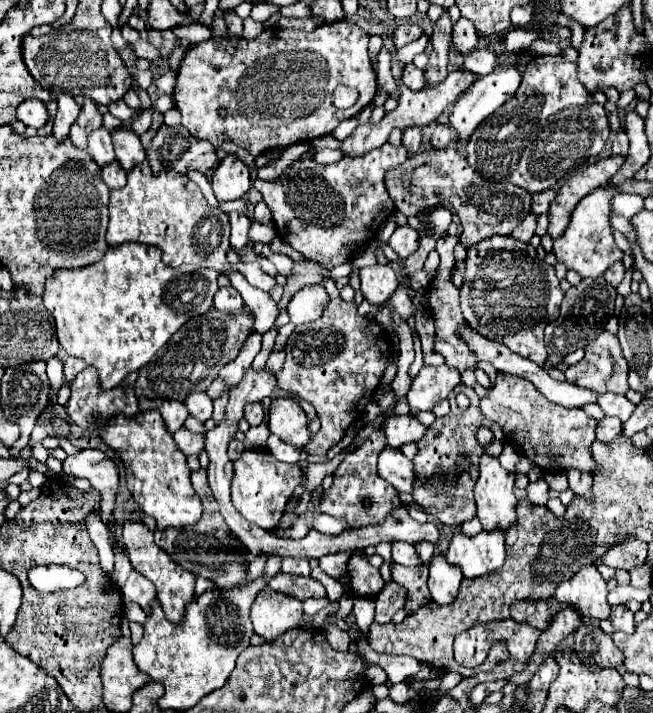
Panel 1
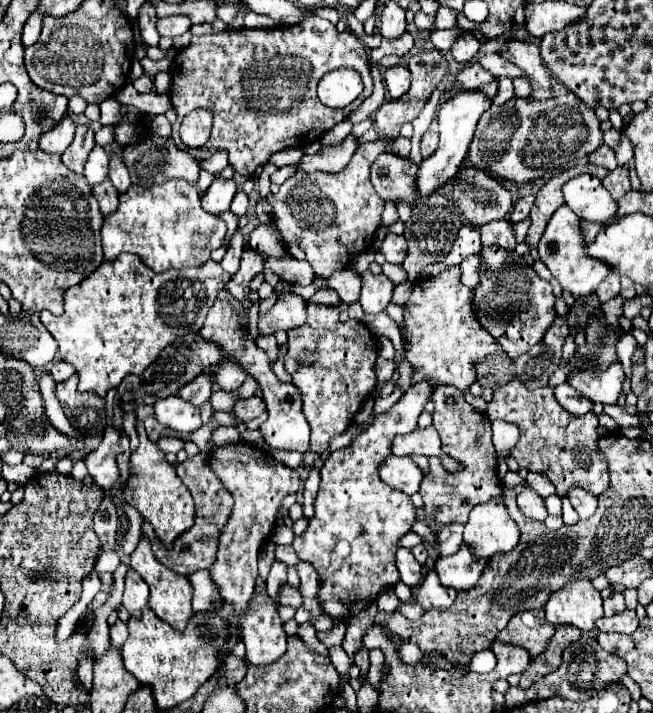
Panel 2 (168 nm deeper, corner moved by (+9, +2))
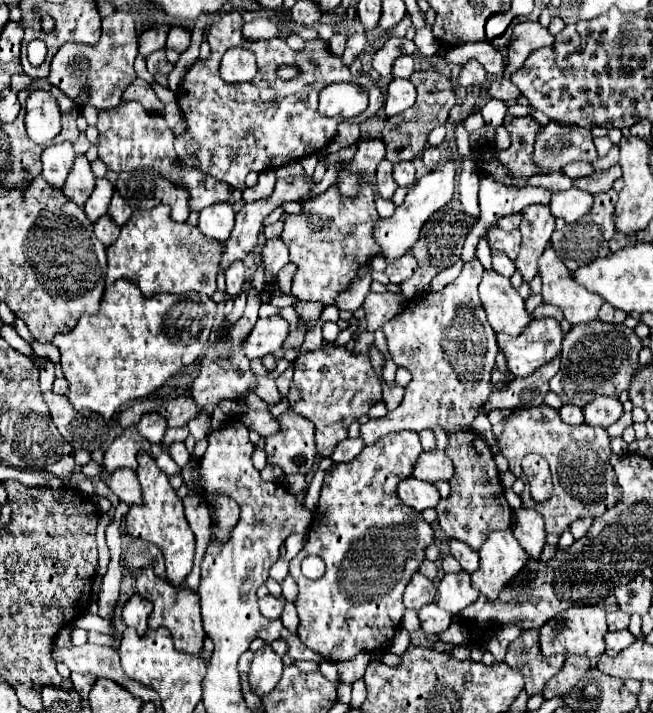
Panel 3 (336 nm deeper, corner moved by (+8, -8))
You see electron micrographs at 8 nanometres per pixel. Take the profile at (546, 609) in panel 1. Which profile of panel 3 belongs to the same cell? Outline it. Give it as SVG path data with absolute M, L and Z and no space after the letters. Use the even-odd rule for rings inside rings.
M525 630L509 648L505 654L505 664L513 668L521 668L525 678L525 692L527 696L541 694L547 680L551 680L559 668L563 666L563 656L551 656L549 660L543 658L539 652L539 632L537 630Z

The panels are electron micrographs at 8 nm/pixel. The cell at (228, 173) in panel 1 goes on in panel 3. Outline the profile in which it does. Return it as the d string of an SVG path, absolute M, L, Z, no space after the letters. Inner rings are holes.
M213 204L199 212L197 228L207 238L225 242L233 230L233 218L235 218L235 212L233 212L231 204Z

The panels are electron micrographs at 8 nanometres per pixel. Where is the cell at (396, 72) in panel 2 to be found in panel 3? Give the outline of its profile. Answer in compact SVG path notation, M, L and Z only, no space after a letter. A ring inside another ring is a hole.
M393 78L389 88L387 88L387 98L385 98L385 116L397 116L399 112L411 108L411 104L415 102L415 86L409 80L401 80L401 78Z

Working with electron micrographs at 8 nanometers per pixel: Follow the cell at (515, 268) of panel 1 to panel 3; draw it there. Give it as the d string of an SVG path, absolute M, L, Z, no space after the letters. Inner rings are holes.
M541 318L531 320L519 336L497 334L499 348L507 356L507 366L515 378L525 378L535 372L547 360L553 360L561 352L563 332L557 320Z

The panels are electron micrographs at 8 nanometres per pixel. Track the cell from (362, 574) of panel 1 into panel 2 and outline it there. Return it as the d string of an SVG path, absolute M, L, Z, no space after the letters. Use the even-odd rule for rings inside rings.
M418 382L418 386L412 384L388 412L376 416L366 432L356 436L346 448L332 452L322 466L322 484L314 500L314 516L310 518L308 530L294 538L294 550L300 560L308 560L318 570L322 610L336 620L356 616L362 608L372 604L382 590L394 586L400 580L394 564L394 554L398 550L398 538L412 530L416 510L410 502L410 496L382 484L378 476L378 464L390 454L390 444L396 434L408 434L416 428L416 420L424 410L424 404L430 400L430 394L432 392L426 382Z

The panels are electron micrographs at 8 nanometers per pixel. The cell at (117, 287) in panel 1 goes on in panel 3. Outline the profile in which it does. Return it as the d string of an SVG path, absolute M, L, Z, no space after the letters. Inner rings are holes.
M117 280L111 284L101 302L101 312L97 316L83 316L79 324L67 332L57 334L53 344L61 350L61 368L65 380L69 382L69 402L75 410L91 410L101 414L105 420L111 420L113 414L127 402L151 398L157 390L169 384L169 380L181 374L187 366L195 364L205 350L205 344L211 336L217 304L211 298L199 300L197 294L159 294L145 298L135 284L129 280Z

